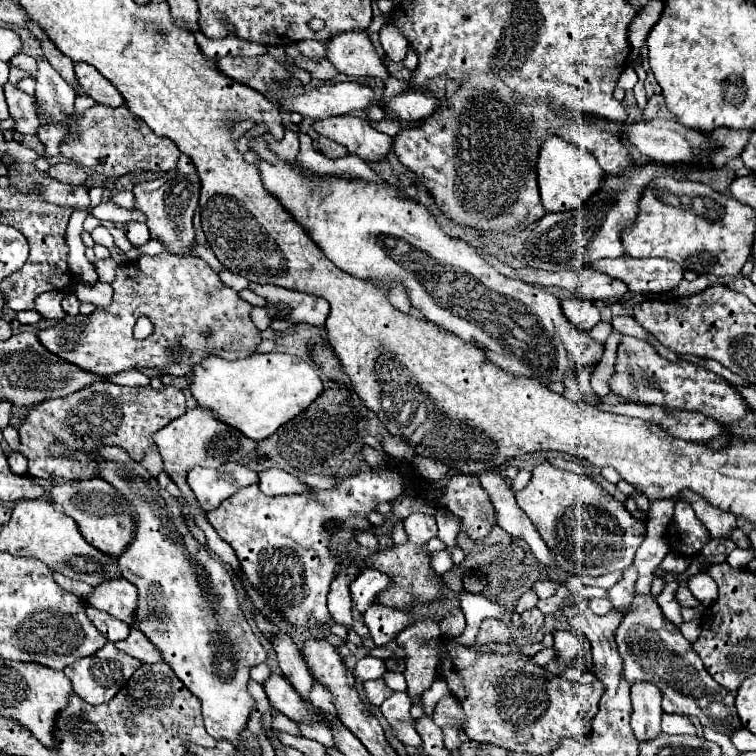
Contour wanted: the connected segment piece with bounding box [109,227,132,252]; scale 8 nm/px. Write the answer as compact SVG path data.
M112 227L110 230L110 234L113 236L116 245L122 251L129 251L132 248L132 244L129 242L124 232L121 229Z

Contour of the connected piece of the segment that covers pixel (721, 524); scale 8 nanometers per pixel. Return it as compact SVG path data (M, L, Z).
M685 490L685 492L681 492L681 498L691 502L697 518L707 526L711 538L729 538L733 534L733 530L737 530L737 518L733 514L727 514L727 512L711 506L699 494Z

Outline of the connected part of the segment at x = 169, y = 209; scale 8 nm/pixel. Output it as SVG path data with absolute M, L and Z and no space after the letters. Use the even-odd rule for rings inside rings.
M181 154L179 162L177 162L177 169L165 172L161 178L157 178L153 182L135 184L135 188L131 192L135 196L133 208L147 216L145 224L149 228L151 238L159 240L167 248L169 254L191 256L191 250L195 246L193 214L195 214L195 208L199 202L199 176L197 176L193 162L185 154ZM181 182L189 182L189 184L181 184Z

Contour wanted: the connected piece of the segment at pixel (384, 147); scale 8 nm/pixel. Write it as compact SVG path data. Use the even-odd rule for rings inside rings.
M333 116L313 124L313 130L325 138L337 140L349 150L349 154L359 156L363 162L385 160L393 148L393 138L377 132L363 118L353 116Z

